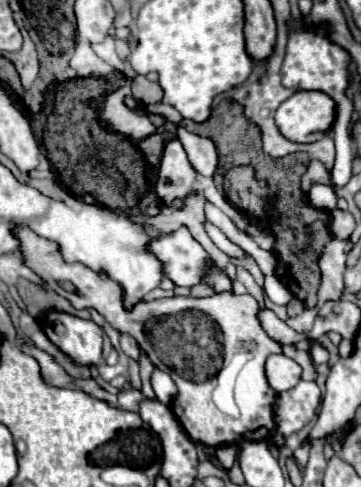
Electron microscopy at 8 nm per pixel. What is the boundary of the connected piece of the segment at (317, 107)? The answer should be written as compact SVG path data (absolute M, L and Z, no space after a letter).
M296 91L276 111L280 133L296 143L320 141L332 127L336 103L322 91Z

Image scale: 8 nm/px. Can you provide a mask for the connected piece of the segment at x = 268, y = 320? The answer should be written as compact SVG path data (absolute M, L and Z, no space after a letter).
M260 309L258 319L262 321L262 329L266 329L266 333L268 333L274 341L284 343L284 345L294 345L294 343L298 341L298 333L296 333L294 329L290 329L284 321L280 321L274 311L270 311L270 309Z

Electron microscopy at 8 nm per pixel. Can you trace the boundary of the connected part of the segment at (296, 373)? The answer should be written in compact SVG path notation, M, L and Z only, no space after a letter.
M270 355L266 361L266 375L268 375L268 383L272 385L272 389L276 393L288 391L294 385L298 385L300 377L302 377L302 367L286 357L286 355Z

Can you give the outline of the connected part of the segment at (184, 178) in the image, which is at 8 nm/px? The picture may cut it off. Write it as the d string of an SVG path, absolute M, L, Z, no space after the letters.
M172 139L164 147L158 180L155 183L155 191L160 199L168 205L176 197L186 199L192 191L192 183L196 179L196 171L190 165L186 151L178 139Z

